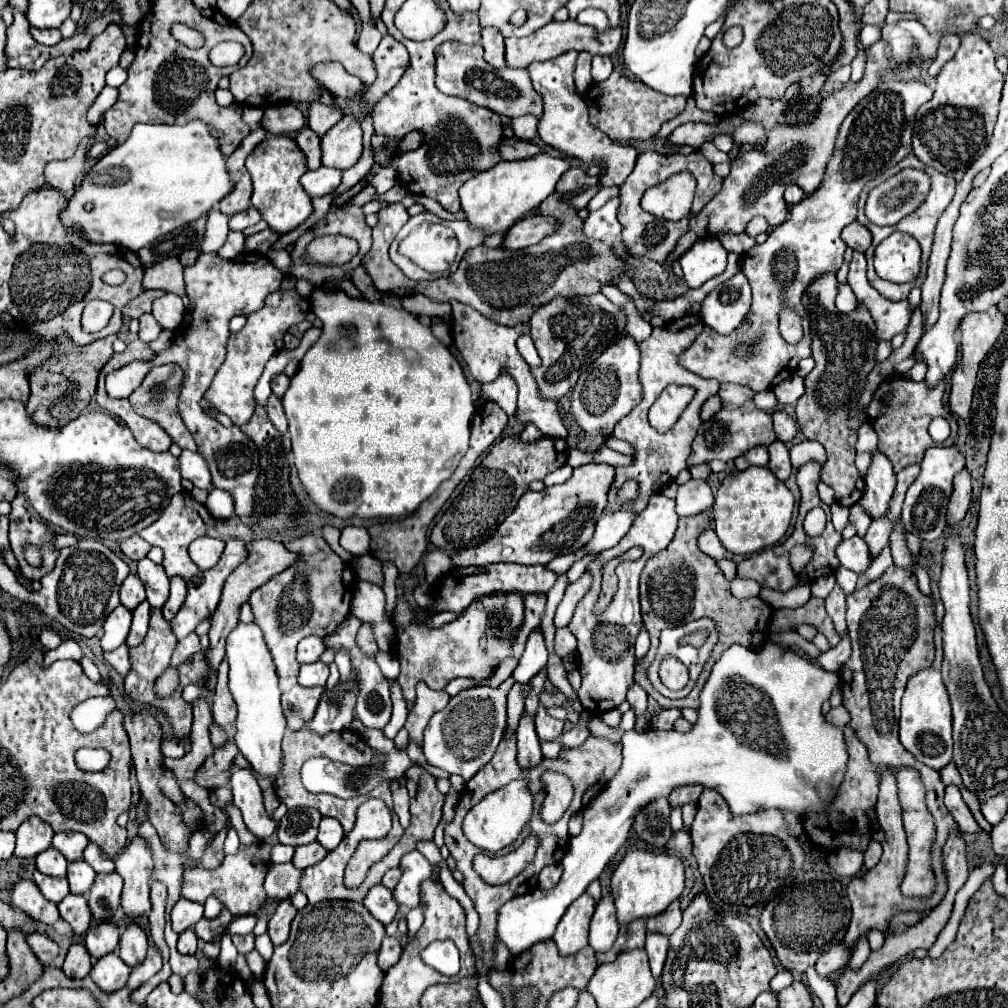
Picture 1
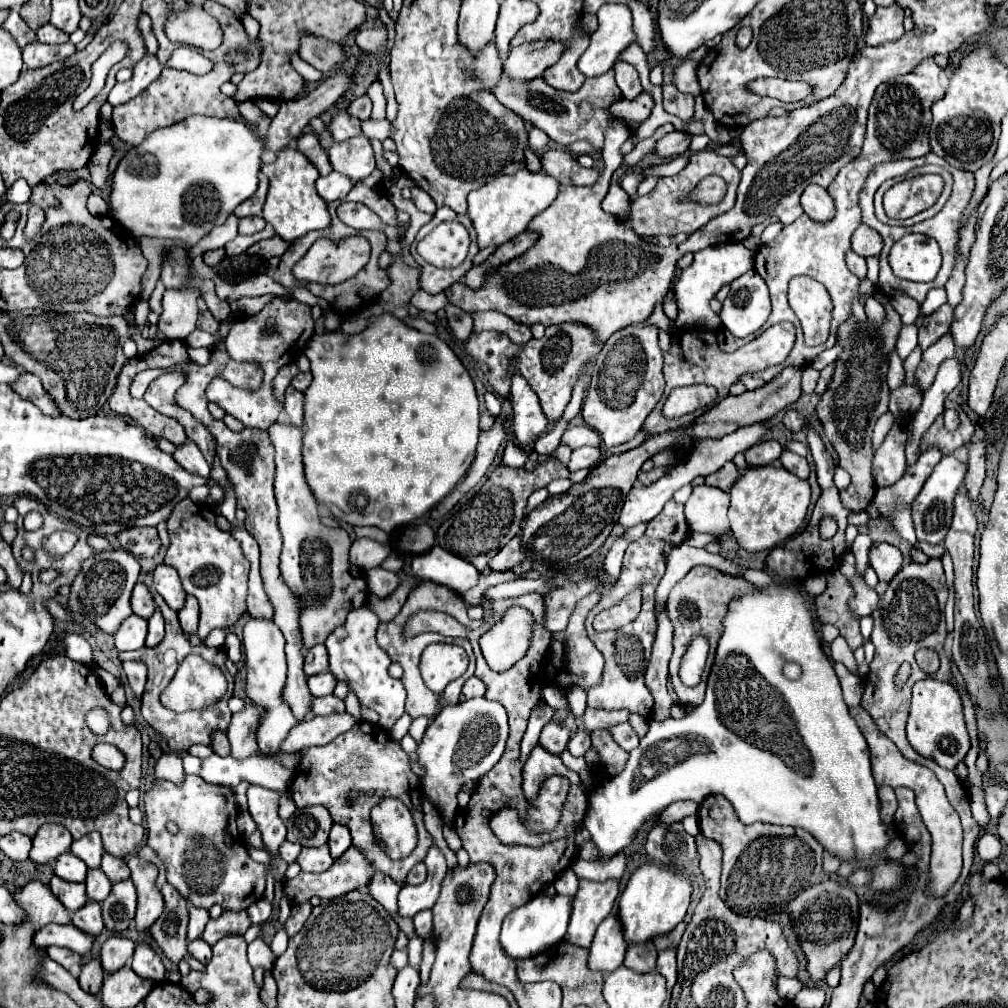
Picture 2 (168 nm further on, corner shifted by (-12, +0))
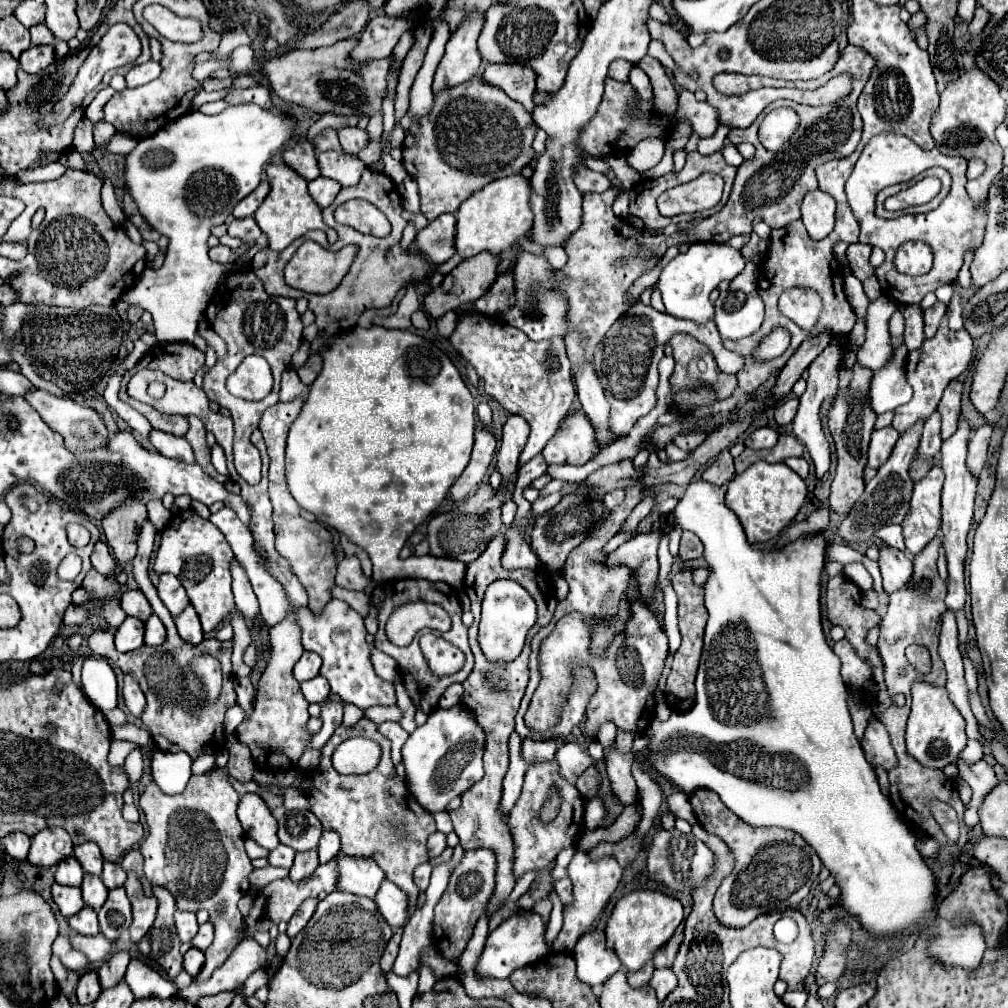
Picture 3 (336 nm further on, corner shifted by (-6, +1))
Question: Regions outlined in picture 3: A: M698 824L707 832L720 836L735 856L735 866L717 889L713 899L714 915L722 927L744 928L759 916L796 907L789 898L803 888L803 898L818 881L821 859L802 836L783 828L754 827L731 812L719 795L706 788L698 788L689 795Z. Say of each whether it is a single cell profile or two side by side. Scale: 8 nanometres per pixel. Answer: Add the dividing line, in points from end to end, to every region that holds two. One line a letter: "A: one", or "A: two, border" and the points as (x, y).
A: one

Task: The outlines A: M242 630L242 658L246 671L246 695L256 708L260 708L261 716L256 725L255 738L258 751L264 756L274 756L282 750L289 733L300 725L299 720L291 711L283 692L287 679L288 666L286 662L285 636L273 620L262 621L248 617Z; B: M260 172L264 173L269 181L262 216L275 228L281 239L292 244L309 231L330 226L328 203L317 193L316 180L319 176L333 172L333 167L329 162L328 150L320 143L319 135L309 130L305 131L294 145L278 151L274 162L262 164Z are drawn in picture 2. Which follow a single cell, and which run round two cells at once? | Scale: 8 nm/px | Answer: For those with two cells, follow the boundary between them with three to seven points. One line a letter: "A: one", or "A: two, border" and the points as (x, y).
A: one
B: two, border (294, 144), (308, 160), (320, 175)

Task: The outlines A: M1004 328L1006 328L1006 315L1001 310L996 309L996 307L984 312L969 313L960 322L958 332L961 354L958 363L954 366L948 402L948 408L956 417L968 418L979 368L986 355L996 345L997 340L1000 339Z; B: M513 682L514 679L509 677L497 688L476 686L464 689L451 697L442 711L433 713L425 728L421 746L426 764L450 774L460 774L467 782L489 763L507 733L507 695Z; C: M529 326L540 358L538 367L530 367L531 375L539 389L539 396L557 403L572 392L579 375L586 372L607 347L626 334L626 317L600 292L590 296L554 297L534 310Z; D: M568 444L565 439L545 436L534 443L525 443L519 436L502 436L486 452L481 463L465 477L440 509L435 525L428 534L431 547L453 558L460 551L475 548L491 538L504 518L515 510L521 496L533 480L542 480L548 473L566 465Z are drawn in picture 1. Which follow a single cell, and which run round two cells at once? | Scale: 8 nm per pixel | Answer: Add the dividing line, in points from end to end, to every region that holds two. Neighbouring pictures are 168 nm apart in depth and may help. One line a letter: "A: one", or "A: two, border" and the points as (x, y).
A: one
B: one
C: one
D: one

